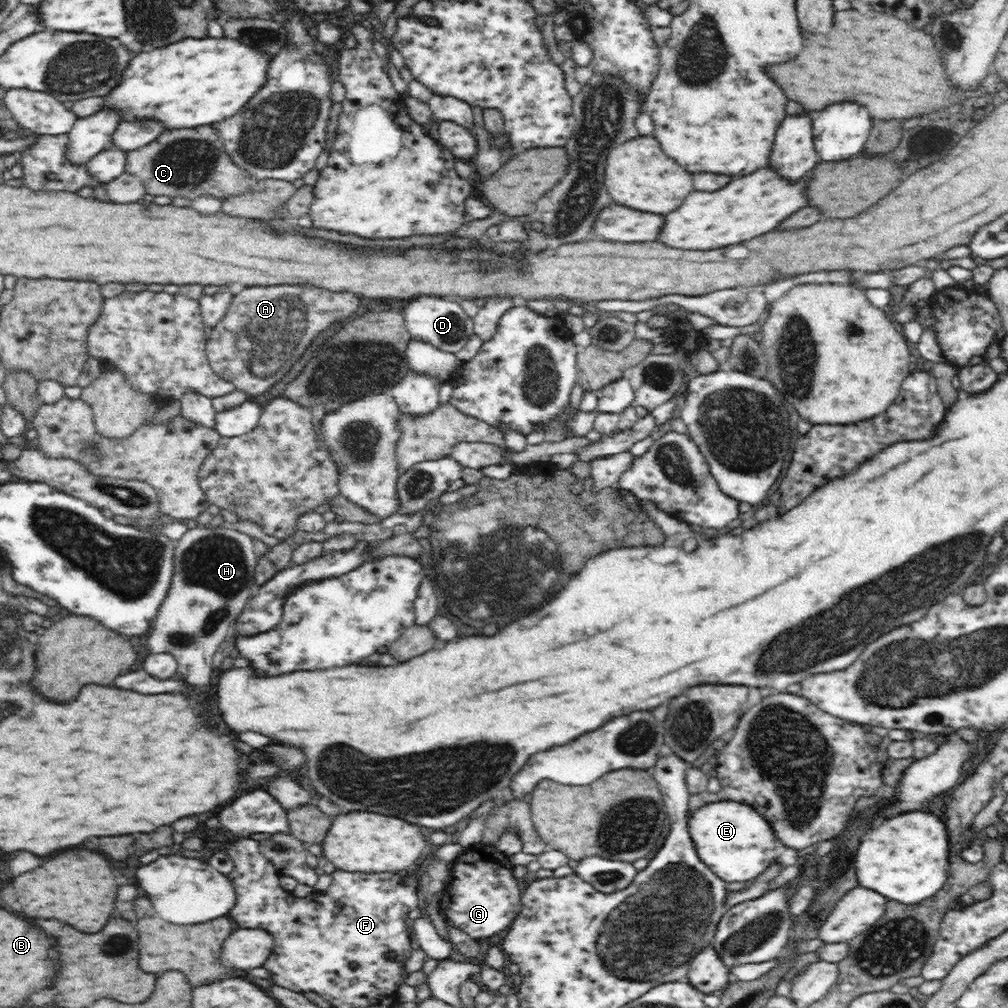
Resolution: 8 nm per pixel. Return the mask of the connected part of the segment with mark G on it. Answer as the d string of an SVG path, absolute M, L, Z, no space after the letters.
M480 842L466 848L466 852L455 858L453 865L451 878L442 889L442 915L475 940L490 938L490 936L494 936L494 934L498 934L498 932L502 932L502 930L511 926L512 921L522 910L522 894L520 894L518 880L513 873L513 865L508 860L508 856L500 852L496 844Z

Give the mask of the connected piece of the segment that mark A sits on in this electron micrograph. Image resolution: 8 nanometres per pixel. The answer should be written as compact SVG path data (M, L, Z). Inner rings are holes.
M256 286L245 287L234 295L224 318L212 327L206 343L206 354L213 370L236 389L246 391L250 399L268 392L268 389L282 380L293 364L306 352L312 340L328 330L332 322L350 318L358 312L362 298L356 294L332 294L330 290L316 290L312 286Z

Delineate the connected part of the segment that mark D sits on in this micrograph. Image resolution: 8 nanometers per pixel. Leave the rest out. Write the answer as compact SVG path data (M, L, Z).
M420 296L408 302L402 308L402 314L404 314L406 328L412 339L426 342L447 353L458 352L467 345L468 339L475 332L473 318L466 315L458 302L450 302L436 296Z

